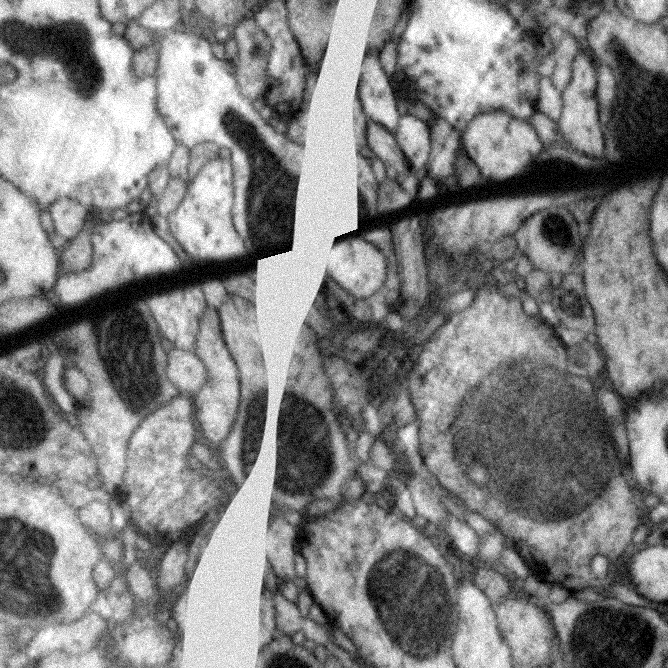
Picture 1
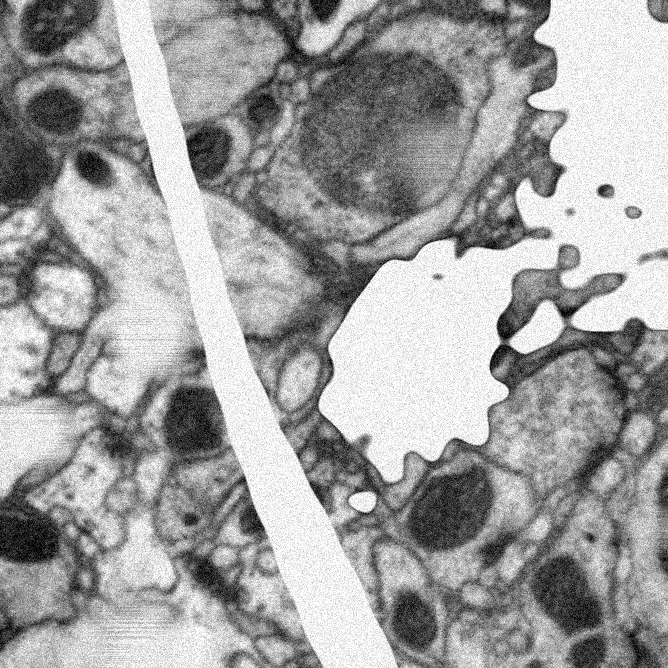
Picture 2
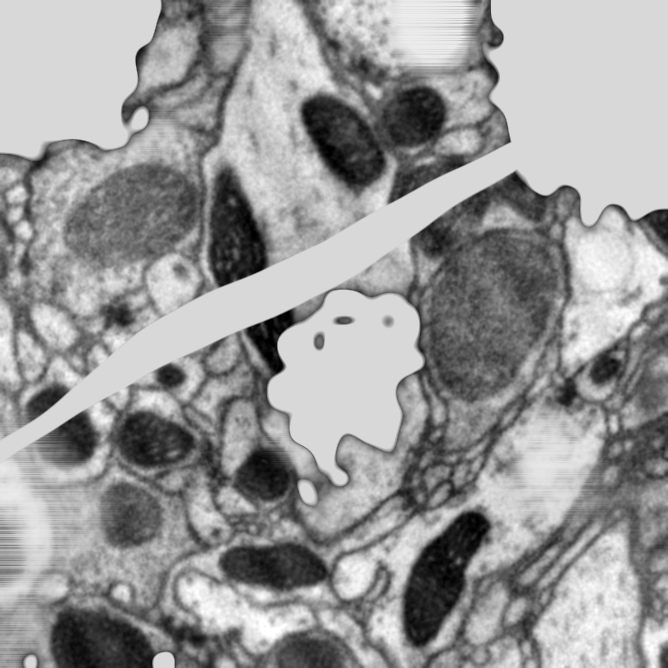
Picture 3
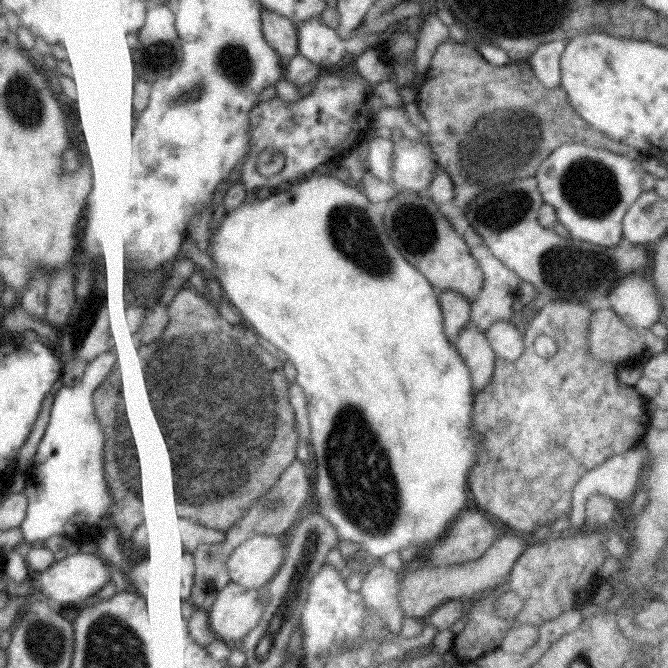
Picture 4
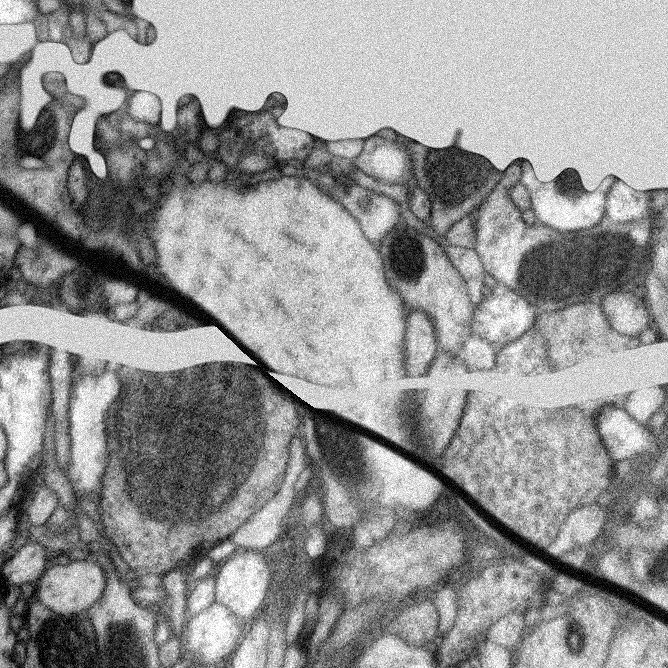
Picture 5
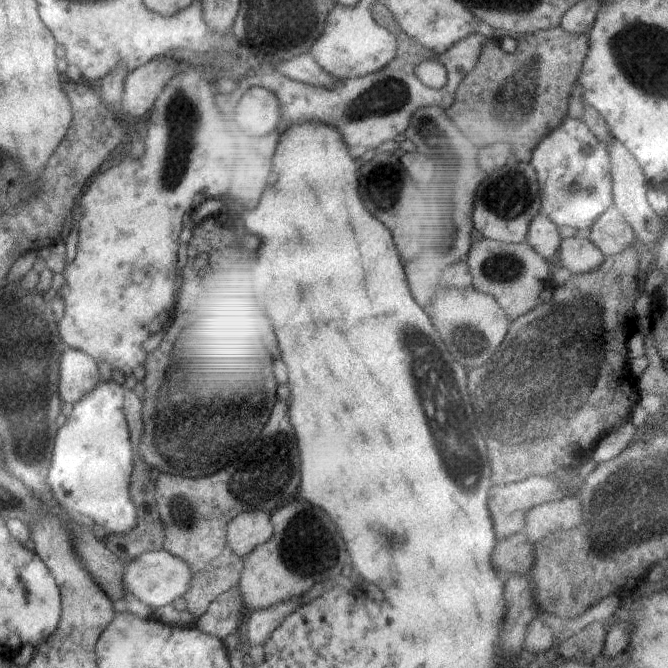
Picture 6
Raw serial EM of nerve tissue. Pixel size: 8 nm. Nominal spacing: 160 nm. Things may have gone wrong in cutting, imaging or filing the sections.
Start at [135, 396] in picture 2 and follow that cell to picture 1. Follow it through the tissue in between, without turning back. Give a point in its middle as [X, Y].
[413, 137]

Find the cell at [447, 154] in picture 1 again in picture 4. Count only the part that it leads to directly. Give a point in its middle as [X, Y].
[280, 34]

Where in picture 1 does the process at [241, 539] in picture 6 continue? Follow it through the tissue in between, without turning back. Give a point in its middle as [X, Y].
[485, 665]

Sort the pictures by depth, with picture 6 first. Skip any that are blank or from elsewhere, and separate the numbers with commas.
6, 3, 4, 5, 2, 1

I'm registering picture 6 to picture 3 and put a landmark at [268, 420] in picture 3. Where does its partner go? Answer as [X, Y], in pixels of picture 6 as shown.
[398, 254]

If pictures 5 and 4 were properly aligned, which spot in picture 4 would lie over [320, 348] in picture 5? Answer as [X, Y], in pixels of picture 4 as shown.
[345, 344]

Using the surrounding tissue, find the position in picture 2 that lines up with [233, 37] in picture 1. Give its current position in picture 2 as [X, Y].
[65, 528]

